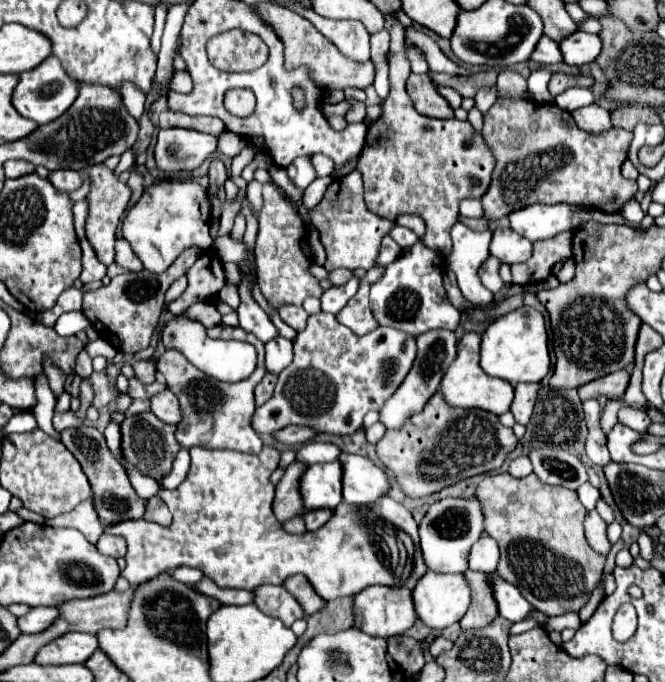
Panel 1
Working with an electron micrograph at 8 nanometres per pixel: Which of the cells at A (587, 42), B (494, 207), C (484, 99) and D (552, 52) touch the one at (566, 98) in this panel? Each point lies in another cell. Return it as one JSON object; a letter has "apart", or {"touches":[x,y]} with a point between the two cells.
{"A":"apart","B":{"touches":[562,107]},"C":"apart","D":"apart"}

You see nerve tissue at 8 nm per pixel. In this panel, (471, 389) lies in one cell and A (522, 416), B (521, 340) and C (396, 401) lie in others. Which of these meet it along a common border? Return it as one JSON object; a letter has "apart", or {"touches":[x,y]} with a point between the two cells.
{"A":{"touches":[512,399]},"B":{"touches":[485,371]},"C":{"touches":[449,366]}}

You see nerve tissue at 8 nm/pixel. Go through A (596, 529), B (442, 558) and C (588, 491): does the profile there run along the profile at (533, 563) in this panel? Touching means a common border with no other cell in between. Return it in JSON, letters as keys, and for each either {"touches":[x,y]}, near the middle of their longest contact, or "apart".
{"A":{"touches":[587,540]},"B":{"touches":[481,512]},"C":{"touches":[580,501]}}

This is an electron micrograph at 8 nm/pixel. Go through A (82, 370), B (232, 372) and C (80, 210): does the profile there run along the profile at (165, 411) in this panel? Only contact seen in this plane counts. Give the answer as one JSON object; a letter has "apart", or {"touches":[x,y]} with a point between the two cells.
{"A":"apart","B":"apart","C":"apart"}

